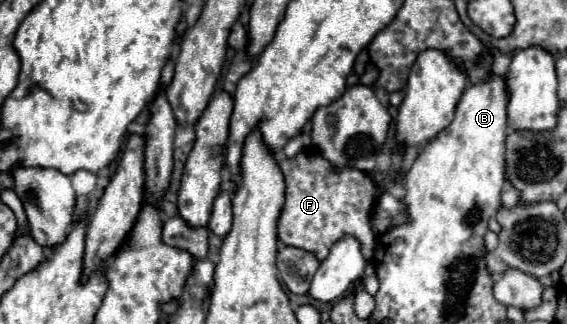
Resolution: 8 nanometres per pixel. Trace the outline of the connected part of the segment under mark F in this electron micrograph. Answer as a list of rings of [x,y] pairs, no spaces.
[[[301,152],[293,160],[279,160],[281,172],[287,182],[287,202],[279,218],[279,240],[285,246],[297,246],[313,252],[319,260],[325,260],[331,246],[345,234],[353,234],[361,240],[363,256],[369,260],[375,250],[375,234],[371,230],[371,208],[377,198],[377,188],[367,172],[357,168],[345,168],[345,172],[333,172],[331,164],[311,152]]]

